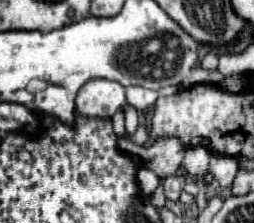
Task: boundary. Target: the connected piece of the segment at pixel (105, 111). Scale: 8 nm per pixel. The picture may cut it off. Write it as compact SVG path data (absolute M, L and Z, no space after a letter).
M89 80L75 98L75 112L87 118L111 118L127 104L125 88L111 80Z

